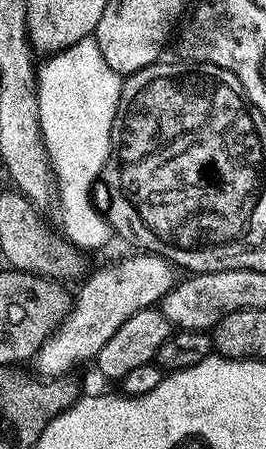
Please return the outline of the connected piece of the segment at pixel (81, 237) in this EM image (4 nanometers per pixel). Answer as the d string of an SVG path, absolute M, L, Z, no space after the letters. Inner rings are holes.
M93 37L58 51L37 71L39 93L39 128L47 159L51 162L54 186L59 191L59 211L63 214L62 234L68 243L90 253L113 239L107 216L95 208L91 186L102 176L103 166L111 156L111 130L121 97L124 76L109 69Z

